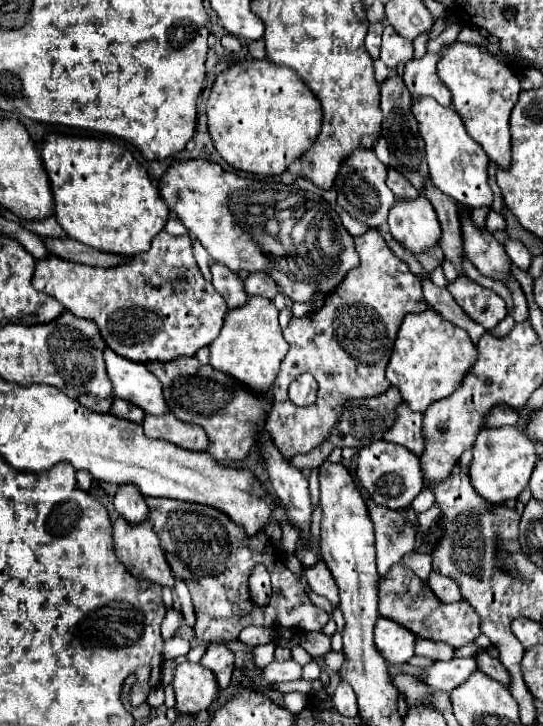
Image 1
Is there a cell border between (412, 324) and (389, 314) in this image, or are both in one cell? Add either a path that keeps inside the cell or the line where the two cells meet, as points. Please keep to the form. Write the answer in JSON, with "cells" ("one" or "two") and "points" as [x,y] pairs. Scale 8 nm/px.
{"cells":"two","points":[[390,386],[385,371],[393,352],[399,327],[405,315],[422,313],[429,308]]}

